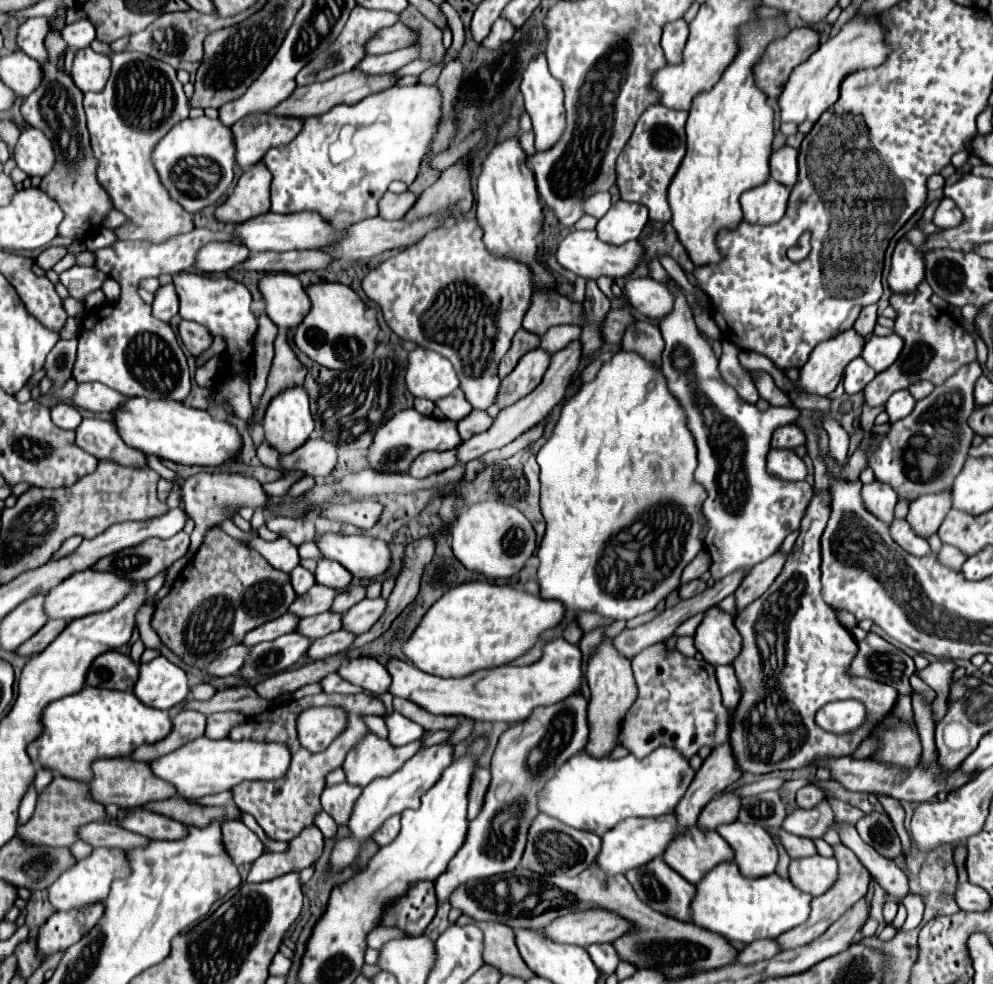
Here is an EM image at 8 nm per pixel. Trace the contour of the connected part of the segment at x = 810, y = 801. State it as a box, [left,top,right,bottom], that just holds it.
[796,785,826,809]

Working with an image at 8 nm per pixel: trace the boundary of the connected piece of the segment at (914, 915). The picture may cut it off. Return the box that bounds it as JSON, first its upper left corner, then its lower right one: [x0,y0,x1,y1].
[902,895,924,931]

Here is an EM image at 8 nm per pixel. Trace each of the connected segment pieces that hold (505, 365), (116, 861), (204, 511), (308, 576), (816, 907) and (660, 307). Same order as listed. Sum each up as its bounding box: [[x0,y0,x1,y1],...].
[[498,329,540,379],[48,849,128,911],[182,473,268,553],[290,567,316,595],[776,857,870,951],[624,277,672,319]]

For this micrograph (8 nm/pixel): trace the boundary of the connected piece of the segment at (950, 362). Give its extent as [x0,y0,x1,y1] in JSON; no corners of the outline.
[864,279,976,407]

